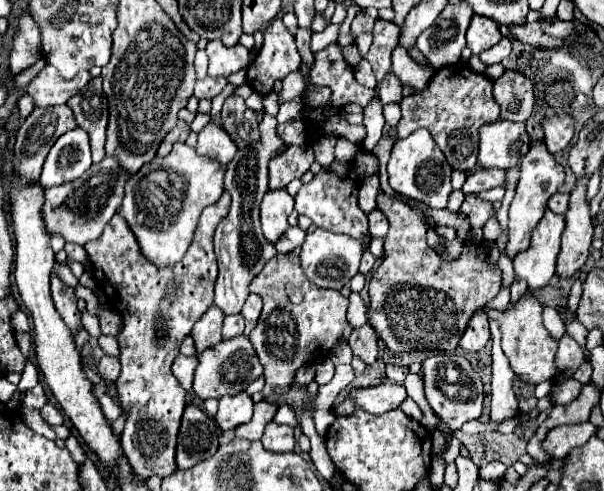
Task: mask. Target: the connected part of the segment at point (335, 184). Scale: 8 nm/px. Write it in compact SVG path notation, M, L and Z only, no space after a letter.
M334 161L330 167L324 167L310 183L300 187L298 195L294 197L296 201L294 209L300 215L310 217L316 227L362 241L362 235L368 233L368 219L358 207L358 189L360 189L360 179L352 175L352 163L340 165L338 161Z

